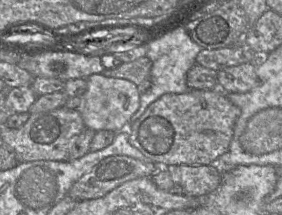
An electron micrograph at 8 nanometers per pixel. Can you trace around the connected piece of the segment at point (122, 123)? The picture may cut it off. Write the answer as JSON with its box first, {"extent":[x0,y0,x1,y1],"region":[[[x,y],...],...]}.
{"extent":[78,74,140,133],"region":[[[92,74],[86,78],[87,88],[81,96],[78,108],[85,127],[94,131],[109,130],[115,133],[125,130],[134,113],[139,108],[140,93],[134,83],[121,78]]]}

